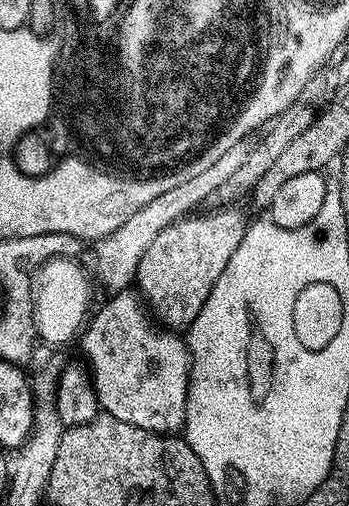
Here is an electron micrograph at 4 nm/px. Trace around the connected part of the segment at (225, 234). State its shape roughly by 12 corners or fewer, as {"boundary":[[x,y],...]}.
{"boundary":[[237,207],[183,216],[139,262],[152,316],[185,331],[247,220]]}

